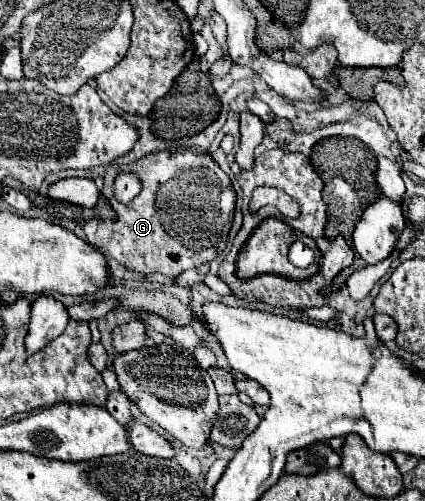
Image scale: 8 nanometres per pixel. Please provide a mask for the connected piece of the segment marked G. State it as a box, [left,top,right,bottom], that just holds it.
[84,147,236,279]

